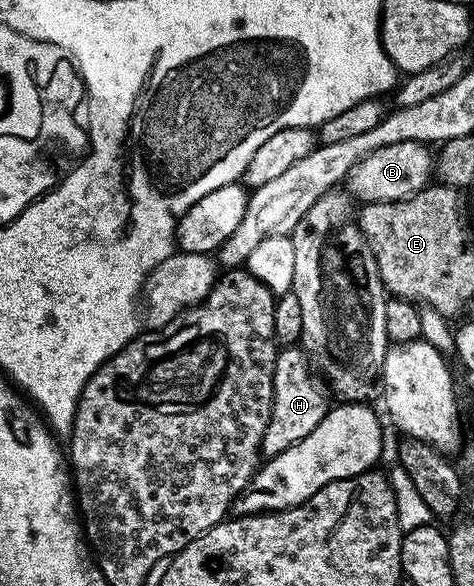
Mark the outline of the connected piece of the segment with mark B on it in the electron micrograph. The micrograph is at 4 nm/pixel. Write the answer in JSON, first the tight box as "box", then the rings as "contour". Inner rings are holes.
{"box":[346,141,434,204],"contour":[[[398,141],[398,145],[374,149],[374,153],[362,157],[350,169],[346,180],[348,194],[361,204],[398,201],[417,195],[423,187],[429,186],[434,175],[434,155],[428,151],[431,150],[425,144],[414,141]]]}

